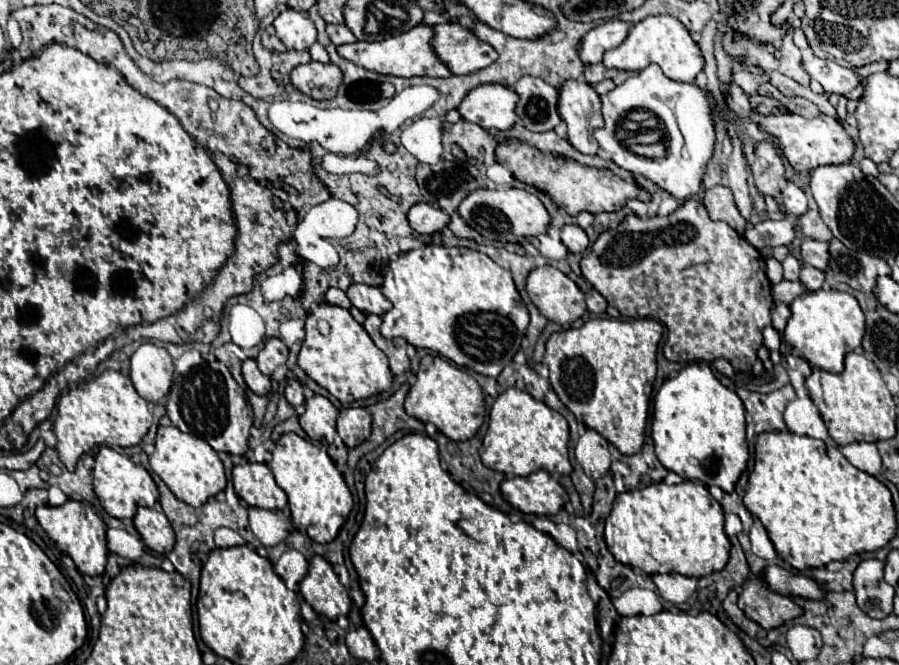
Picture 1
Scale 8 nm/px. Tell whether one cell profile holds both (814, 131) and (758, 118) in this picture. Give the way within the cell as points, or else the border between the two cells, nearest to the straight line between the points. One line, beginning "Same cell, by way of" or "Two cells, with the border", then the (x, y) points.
Same cell, by way of (806, 136)

